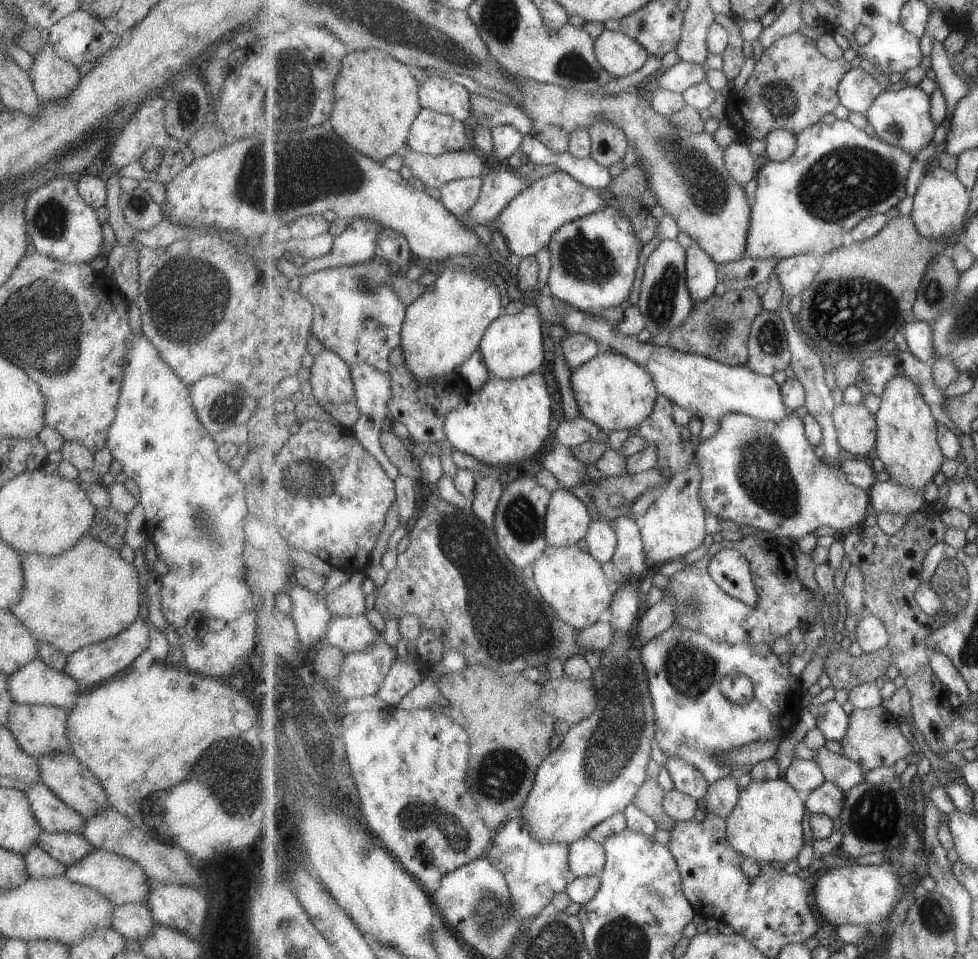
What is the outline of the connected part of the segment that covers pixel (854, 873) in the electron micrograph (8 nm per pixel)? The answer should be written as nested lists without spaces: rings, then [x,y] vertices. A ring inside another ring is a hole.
[[[889,864],[849,865],[824,870],[816,877],[815,894],[819,914],[836,927],[841,925],[881,924],[891,913],[901,896],[899,875]]]

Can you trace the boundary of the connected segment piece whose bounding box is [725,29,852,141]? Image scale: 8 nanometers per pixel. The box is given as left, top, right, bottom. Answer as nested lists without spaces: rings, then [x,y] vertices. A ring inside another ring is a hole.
[[[799,29],[793,34],[781,37],[764,50],[763,56],[755,64],[754,71],[742,89],[725,93],[726,117],[733,122],[741,139],[752,138],[752,140],[765,141],[773,129],[787,129],[798,135],[818,123],[825,114],[831,114],[839,106],[838,88],[851,69],[851,64],[847,60],[842,58],[829,60],[824,54],[821,54],[817,42],[811,41],[803,34],[802,29]]]

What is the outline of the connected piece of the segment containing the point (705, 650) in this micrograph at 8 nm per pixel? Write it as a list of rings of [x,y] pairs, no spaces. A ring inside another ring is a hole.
[[[677,622],[668,628],[665,632],[656,636],[651,642],[648,642],[643,648],[641,648],[640,658],[642,663],[646,668],[646,674],[648,675],[649,688],[652,692],[654,707],[656,710],[657,717],[657,734],[656,739],[659,742],[661,750],[667,754],[668,757],[681,757],[696,767],[699,767],[705,775],[705,778],[710,782],[714,783],[720,781],[721,779],[730,776],[730,772],[733,770],[731,766],[725,762],[724,754],[731,753],[735,750],[739,750],[742,746],[748,745],[749,743],[754,743],[755,741],[773,741],[774,739],[781,739],[787,736],[795,726],[797,718],[799,718],[799,713],[802,712],[804,707],[802,706],[801,700],[803,700],[803,695],[805,690],[800,686],[801,680],[792,674],[791,666],[789,661],[781,662],[777,654],[773,654],[771,650],[771,645],[765,643],[720,643],[719,641],[714,641],[709,634],[706,633],[696,633],[691,629],[679,625]],[[728,674],[744,674],[749,676],[754,684],[755,696],[747,704],[739,704],[731,702],[721,690],[721,682]]]

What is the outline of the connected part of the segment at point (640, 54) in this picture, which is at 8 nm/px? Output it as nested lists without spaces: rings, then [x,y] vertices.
[[[605,28],[596,38],[596,55],[613,76],[629,76],[647,62],[648,50],[633,37]]]

